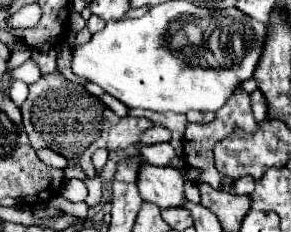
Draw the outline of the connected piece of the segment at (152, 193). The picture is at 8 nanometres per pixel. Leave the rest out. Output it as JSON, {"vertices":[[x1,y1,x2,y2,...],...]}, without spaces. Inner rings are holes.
{"vertices":[[144,162,138,176,138,190,146,202,152,202,162,210,182,208,188,202,184,194,184,182,186,180,180,170]]}

